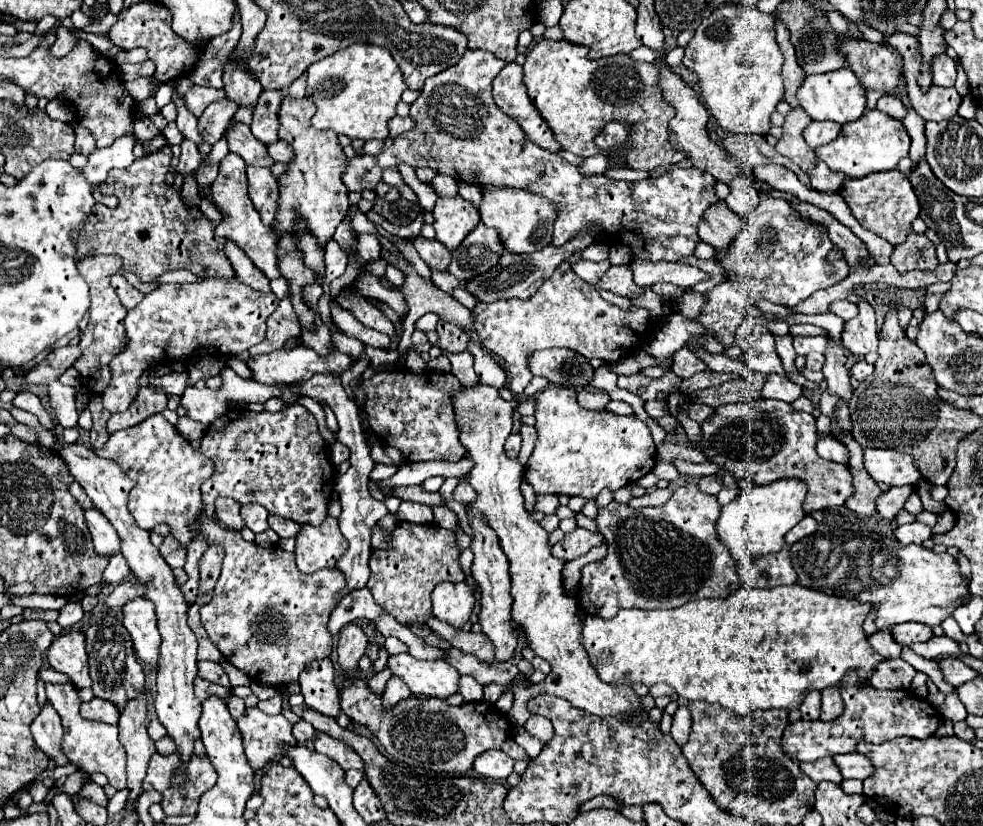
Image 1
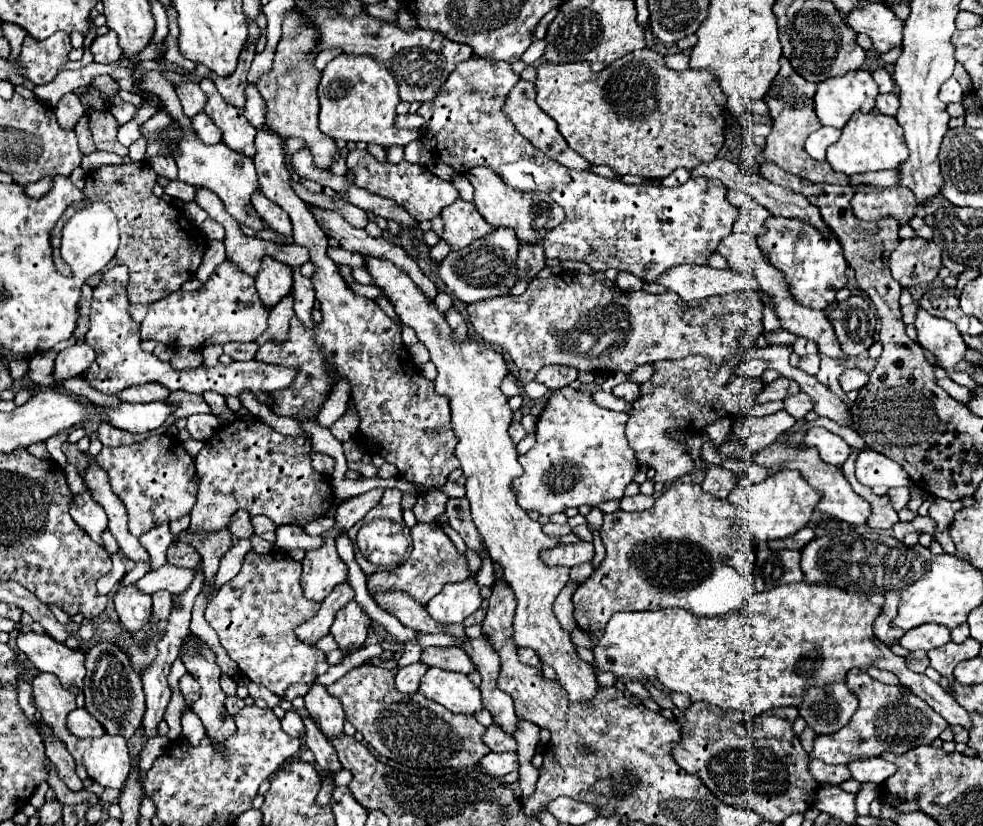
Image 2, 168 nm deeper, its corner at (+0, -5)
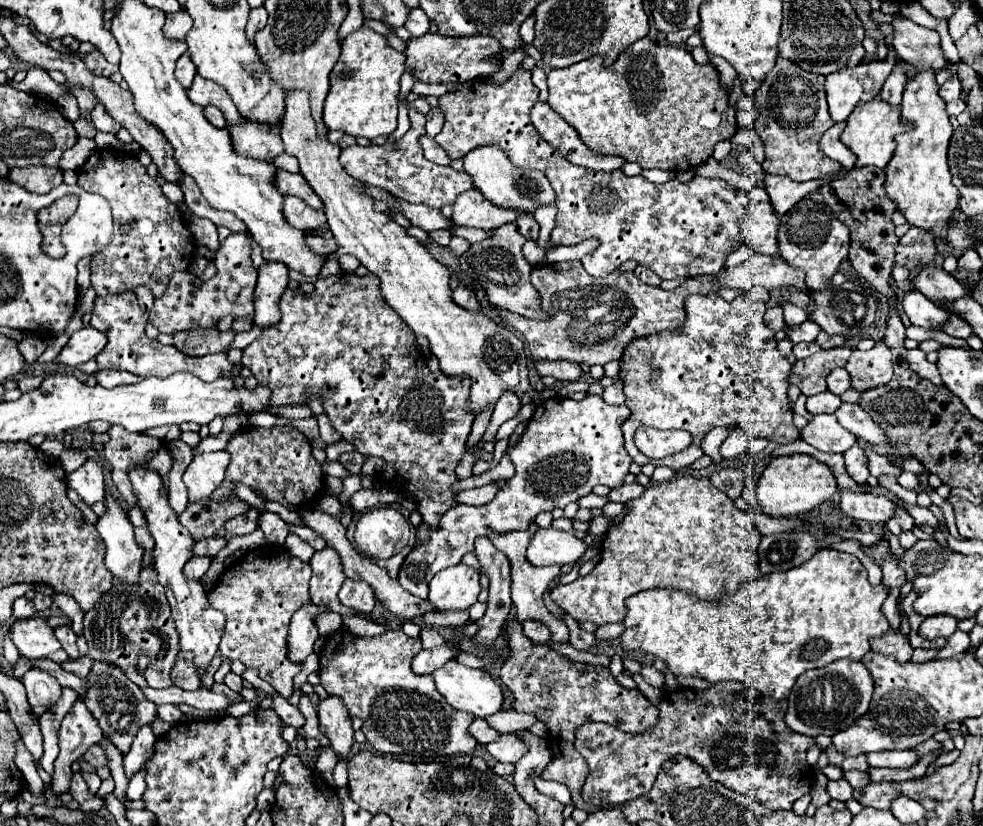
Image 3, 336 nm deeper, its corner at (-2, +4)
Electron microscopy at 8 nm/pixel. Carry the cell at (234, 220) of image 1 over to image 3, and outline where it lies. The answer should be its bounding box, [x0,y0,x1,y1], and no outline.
[253,263,289,329]

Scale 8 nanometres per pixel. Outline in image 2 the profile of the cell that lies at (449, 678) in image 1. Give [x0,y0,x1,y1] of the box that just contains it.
[419,668,483,716]

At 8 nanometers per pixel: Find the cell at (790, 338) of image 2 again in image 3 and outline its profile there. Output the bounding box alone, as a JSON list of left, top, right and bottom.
[765,307,785,331]

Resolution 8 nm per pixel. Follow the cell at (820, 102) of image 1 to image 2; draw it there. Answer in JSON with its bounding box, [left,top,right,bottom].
[813,70,877,128]

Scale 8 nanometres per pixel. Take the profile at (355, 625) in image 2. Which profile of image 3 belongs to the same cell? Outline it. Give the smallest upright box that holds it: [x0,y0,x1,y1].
[339,579,375,615]

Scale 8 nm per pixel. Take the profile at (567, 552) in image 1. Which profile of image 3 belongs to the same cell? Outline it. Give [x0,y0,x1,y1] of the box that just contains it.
[527,529,587,565]

